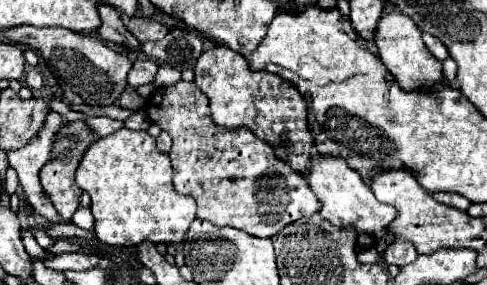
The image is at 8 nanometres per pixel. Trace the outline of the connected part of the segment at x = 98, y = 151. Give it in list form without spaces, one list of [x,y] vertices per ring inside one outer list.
[[[119,129],[113,135],[97,139],[87,153],[75,173],[75,183],[79,189],[91,195],[91,213],[95,217],[95,233],[101,243],[105,245],[119,245],[131,247],[139,243],[181,243],[185,233],[189,231],[191,221],[197,217],[197,203],[187,195],[179,195],[171,183],[171,163],[169,155],[161,153],[155,147],[155,137],[147,131],[131,131]]]

